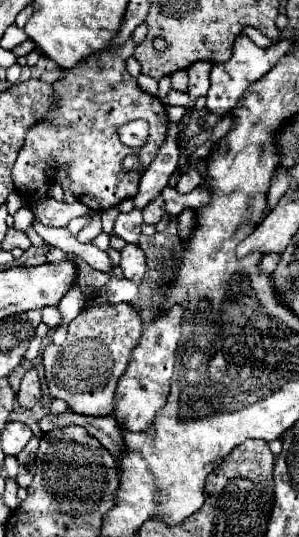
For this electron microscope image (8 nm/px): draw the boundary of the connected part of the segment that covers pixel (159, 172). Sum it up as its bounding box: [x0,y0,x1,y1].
[133,122,181,208]

